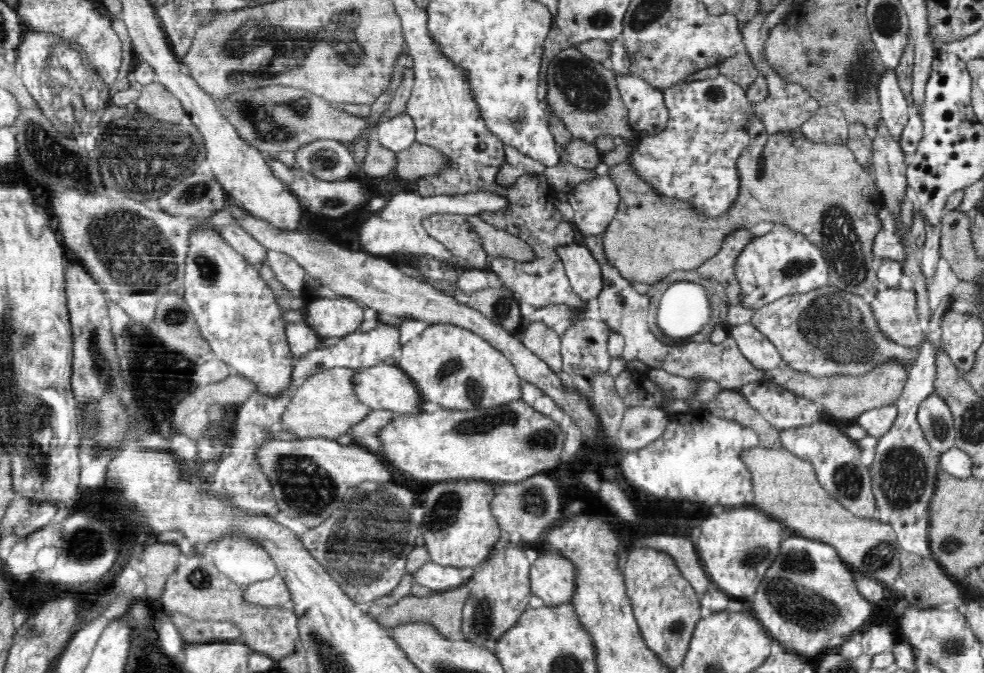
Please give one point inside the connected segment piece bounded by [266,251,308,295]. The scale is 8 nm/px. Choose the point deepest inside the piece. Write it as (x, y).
(291, 275)

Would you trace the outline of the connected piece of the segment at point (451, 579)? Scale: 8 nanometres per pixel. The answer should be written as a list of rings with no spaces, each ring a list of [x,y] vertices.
[[[429,560],[411,575],[413,584],[426,586],[433,592],[441,592],[463,584],[460,572],[462,569],[458,567],[444,566]]]

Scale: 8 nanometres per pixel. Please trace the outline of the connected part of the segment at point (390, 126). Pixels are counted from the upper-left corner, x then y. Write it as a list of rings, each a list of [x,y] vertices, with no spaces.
[[[404,112],[378,126],[377,137],[386,149],[400,152],[416,141],[416,130],[414,119]]]

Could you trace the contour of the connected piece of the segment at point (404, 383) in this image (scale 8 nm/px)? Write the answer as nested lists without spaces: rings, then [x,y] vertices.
[[[383,362],[360,368],[356,374],[357,396],[372,410],[388,410],[396,415],[412,415],[422,406],[421,392],[399,365]]]

